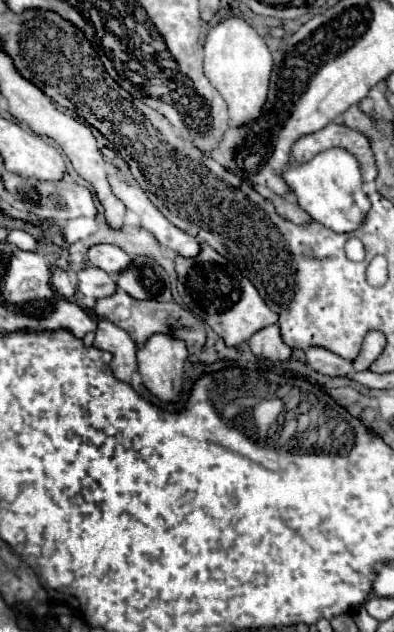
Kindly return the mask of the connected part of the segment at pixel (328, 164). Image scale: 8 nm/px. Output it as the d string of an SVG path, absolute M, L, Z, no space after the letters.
M335 147L329 151L321 151L309 163L291 165L283 171L283 179L291 193L295 193L297 203L303 211L311 215L311 219L319 221L321 225L329 227L335 233L351 233L355 231L369 211L371 203L363 189L361 167L357 157L343 147Z

